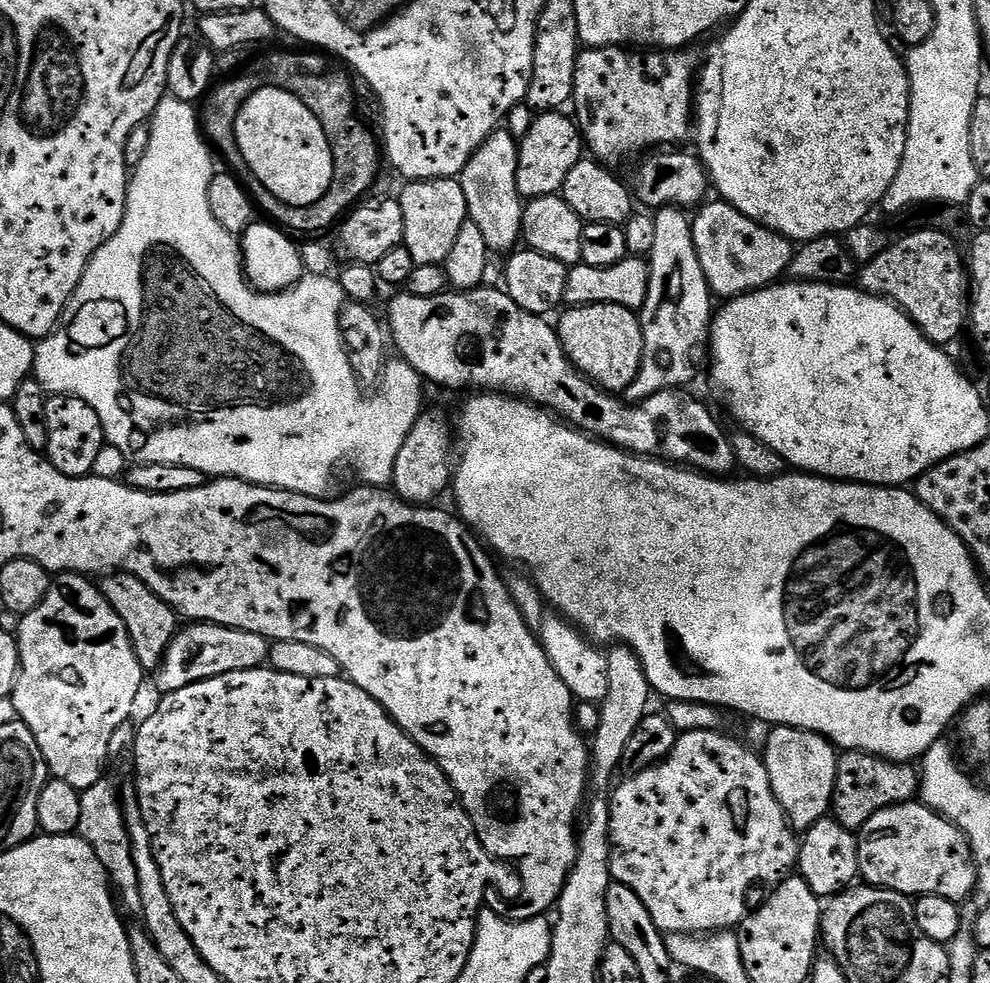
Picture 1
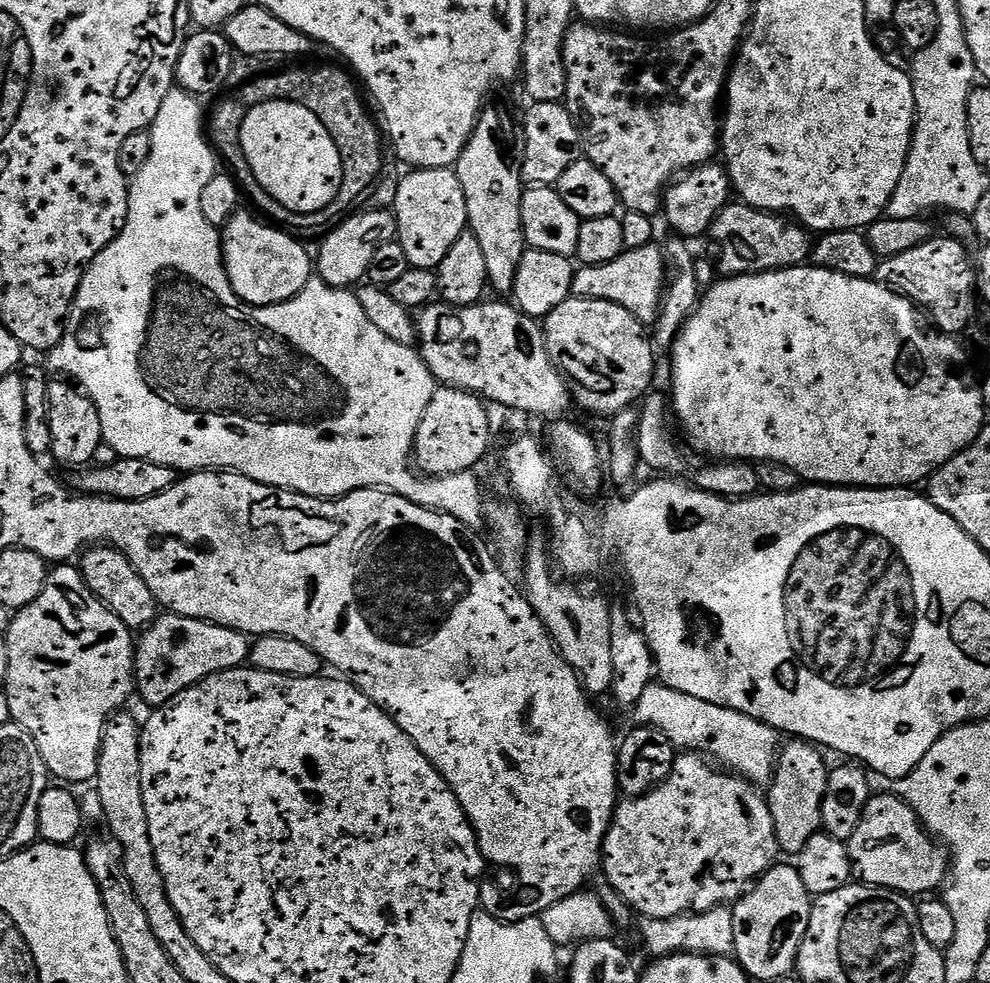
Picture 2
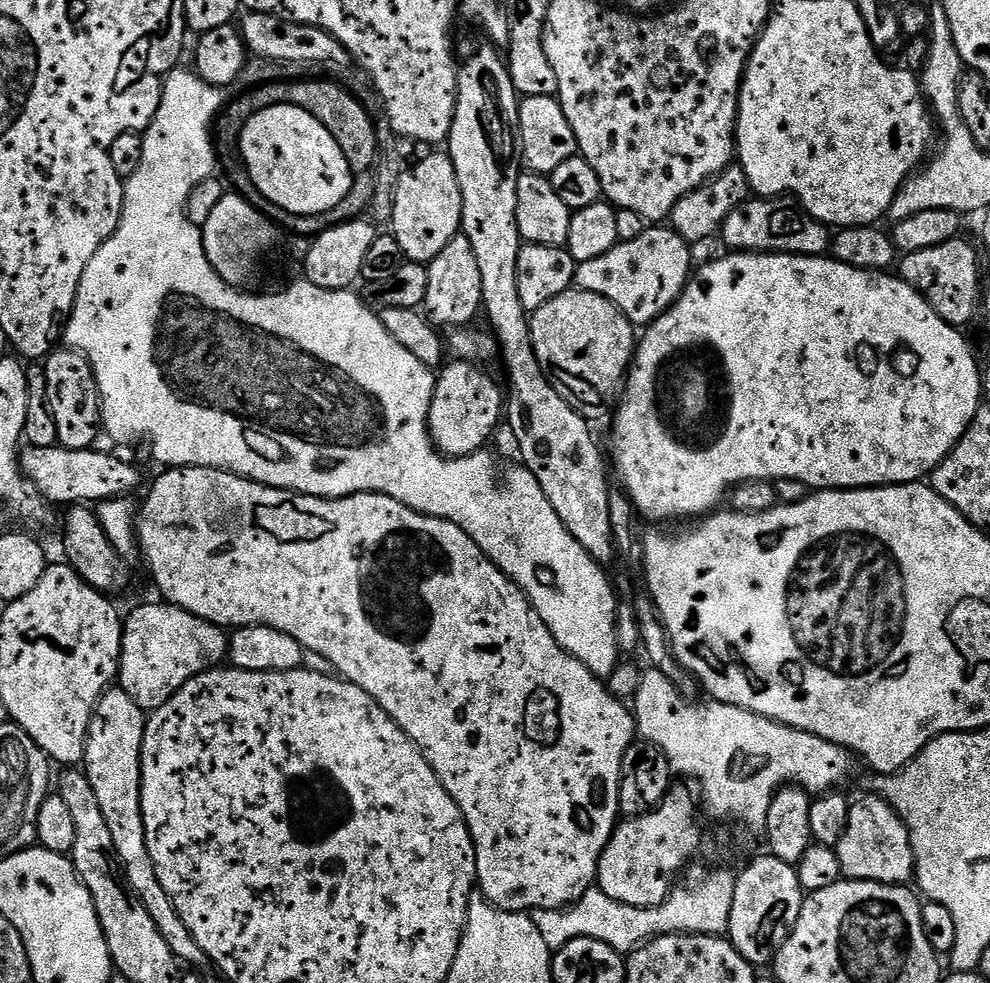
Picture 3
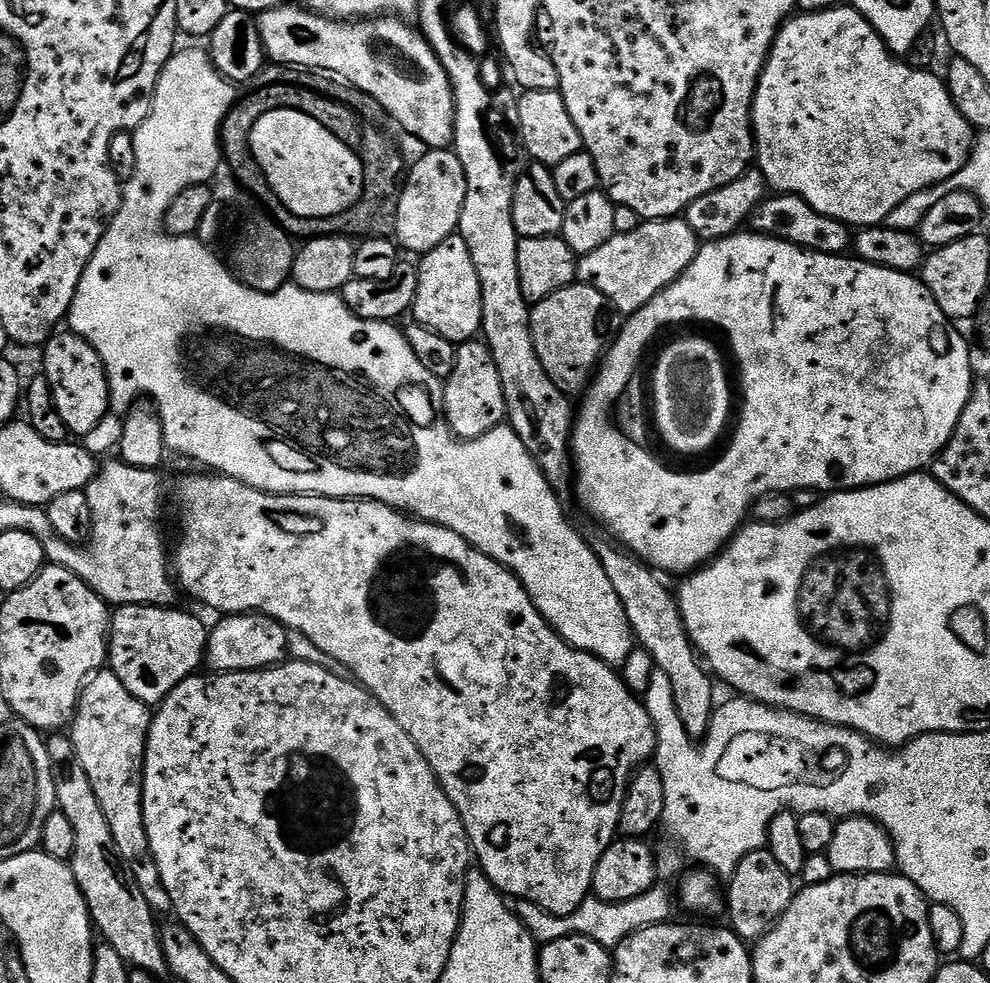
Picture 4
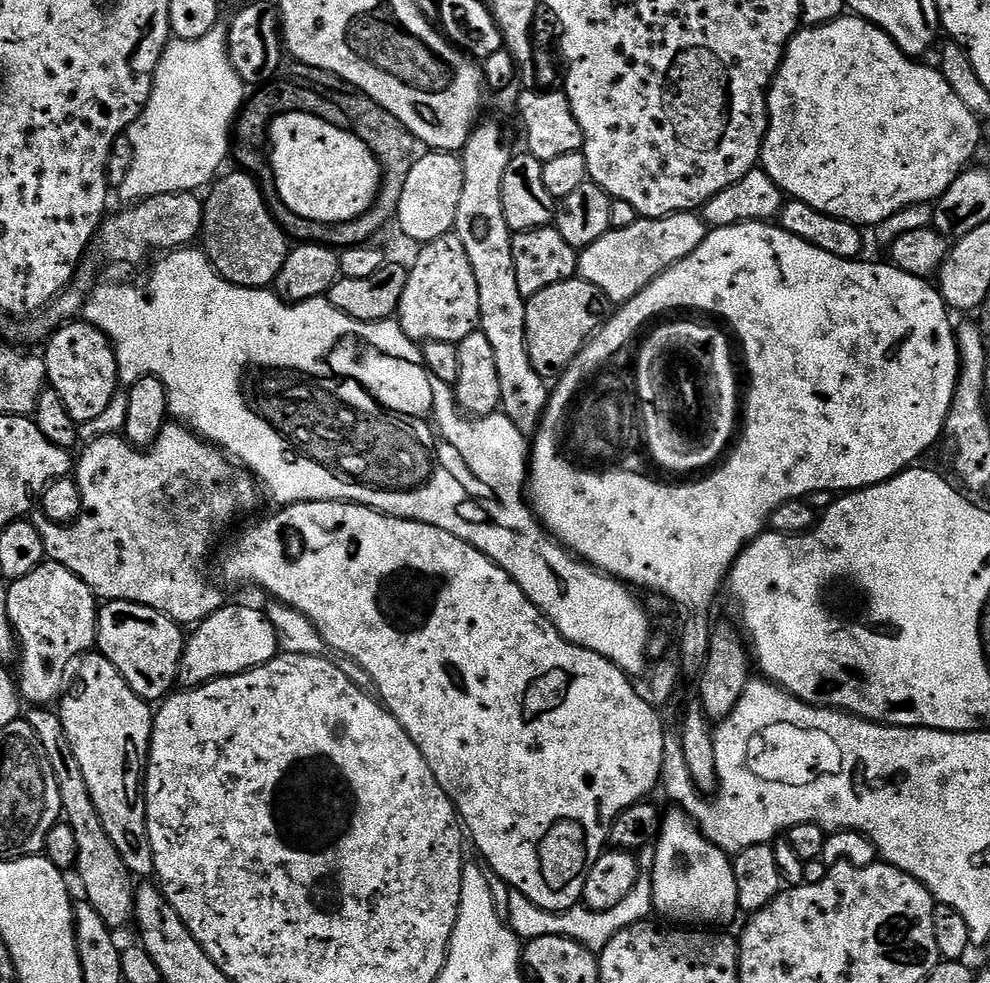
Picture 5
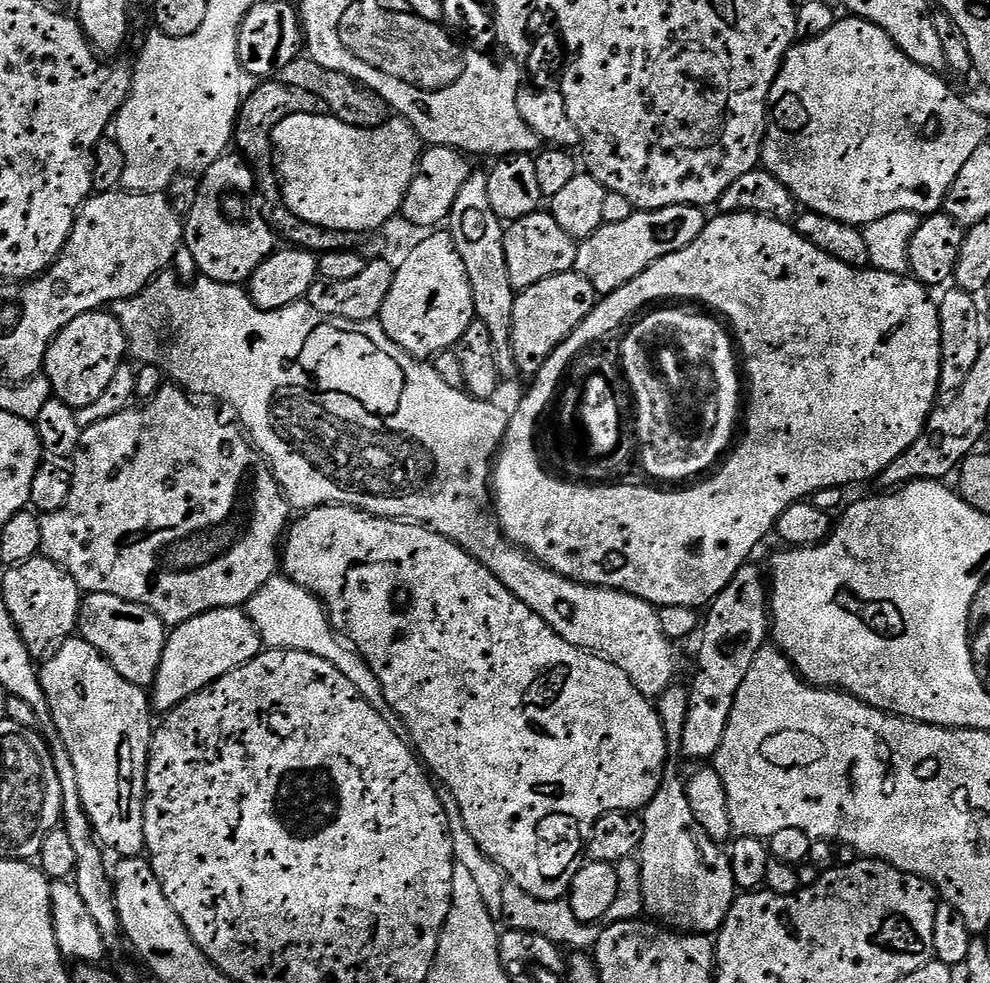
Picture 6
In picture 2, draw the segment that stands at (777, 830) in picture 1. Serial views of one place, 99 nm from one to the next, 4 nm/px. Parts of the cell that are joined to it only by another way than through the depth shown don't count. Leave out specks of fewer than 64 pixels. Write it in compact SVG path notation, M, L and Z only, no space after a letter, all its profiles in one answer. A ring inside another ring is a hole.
M685 751L683 754L677 755L675 762L672 763L671 774L663 782L650 789L645 796L624 798L617 803L616 812L612 816L612 825L608 827L608 837L604 840L602 876L604 872L603 879L614 890L618 890L618 894L622 894L622 898L626 898L633 913L640 915L641 912L641 917L650 920L654 918L665 920L675 916L687 916L693 912L709 912L711 908L731 905L744 895L753 881L763 876L773 864L777 863L777 860L778 849L774 834L774 818L770 818L765 793L751 780L746 780L743 776L729 774L727 771L713 766L703 755Z

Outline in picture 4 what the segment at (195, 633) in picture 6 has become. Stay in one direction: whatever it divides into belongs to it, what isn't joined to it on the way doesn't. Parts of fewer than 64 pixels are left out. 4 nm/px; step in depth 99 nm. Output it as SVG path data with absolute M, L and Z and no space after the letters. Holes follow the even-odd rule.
M228 614L215 625L211 625L208 634L208 650L206 653L207 667L212 667L213 673L222 672L259 672L271 668L283 661L288 656L288 634L289 629L272 620L268 616L259 614Z

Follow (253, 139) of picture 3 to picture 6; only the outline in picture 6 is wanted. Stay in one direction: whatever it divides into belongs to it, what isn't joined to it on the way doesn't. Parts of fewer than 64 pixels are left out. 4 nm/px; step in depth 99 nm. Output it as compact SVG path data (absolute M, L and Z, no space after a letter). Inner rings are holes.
M294 114L290 118L278 122L278 126L272 131L272 146L275 159L278 161L278 172L280 168L280 188L284 191L283 207L287 211L294 213L300 220L310 222L319 228L326 228L330 232L359 232L361 234L372 234L375 228L376 231L383 229L385 224L397 219L398 213L403 209L408 191L412 189L412 179L416 176L416 169L420 166L422 155L420 135L403 118L389 118L379 128L359 128L353 124L342 122L337 116L331 114L326 116Z

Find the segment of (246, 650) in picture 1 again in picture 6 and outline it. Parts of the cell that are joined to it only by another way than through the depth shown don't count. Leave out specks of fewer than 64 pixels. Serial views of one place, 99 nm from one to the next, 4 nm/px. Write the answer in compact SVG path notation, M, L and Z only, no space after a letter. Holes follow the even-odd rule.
M89 592L80 606L78 632L100 651L131 684L147 689L156 681L164 653L166 625L146 606L114 598L114 594Z

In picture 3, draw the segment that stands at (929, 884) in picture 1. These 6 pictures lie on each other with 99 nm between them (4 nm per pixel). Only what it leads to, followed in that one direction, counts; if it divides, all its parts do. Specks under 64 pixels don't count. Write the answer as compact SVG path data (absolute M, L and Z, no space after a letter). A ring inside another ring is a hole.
M875 794L867 795L861 800L853 799L851 801L852 809L850 810L850 818L846 822L846 830L835 847L838 862L842 866L842 877L845 880L869 880L879 884L907 885L913 879L916 871L916 859L914 858L908 827L887 800Z

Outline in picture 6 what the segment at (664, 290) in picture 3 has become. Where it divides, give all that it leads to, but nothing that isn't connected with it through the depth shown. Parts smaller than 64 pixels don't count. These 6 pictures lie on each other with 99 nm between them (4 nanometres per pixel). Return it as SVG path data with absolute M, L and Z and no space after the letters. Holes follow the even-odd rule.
M679 204L653 212L636 210L630 218L626 218L626 222L603 223L593 236L587 236L586 239L579 241L576 249L575 271L579 272L582 278L586 278L590 286L594 286L597 294L601 297L608 296L614 290L626 286L626 282L638 278L638 274L642 274L642 270L646 270L654 262L675 252L681 252L686 246L693 244L704 233L704 228L708 225L709 217L704 216L704 212L703 207L695 204Z

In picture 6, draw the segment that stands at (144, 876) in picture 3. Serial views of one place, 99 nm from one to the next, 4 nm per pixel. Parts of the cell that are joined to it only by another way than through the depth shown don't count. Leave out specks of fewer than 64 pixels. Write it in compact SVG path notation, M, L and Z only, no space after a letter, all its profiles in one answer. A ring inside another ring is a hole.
M83 638L65 640L44 662L39 669L42 690L62 742L74 758L78 788L86 814L96 828L96 838L105 849L113 848L117 857L139 857L146 848L144 798L148 794L148 754L154 735L149 693L122 678L112 663Z

